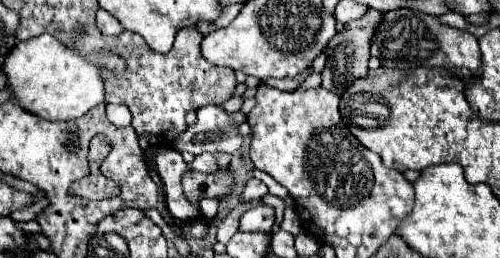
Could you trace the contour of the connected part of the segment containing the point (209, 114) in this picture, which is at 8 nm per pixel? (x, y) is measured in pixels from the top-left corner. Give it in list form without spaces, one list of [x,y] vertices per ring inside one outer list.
[[[202,106],[198,108],[196,124],[188,126],[182,134],[178,134],[172,142],[176,152],[228,152],[234,154],[242,146],[242,136],[220,106]]]

